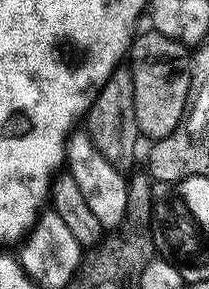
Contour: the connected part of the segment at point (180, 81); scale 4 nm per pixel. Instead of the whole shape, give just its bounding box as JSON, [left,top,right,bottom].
[130,33,192,140]

